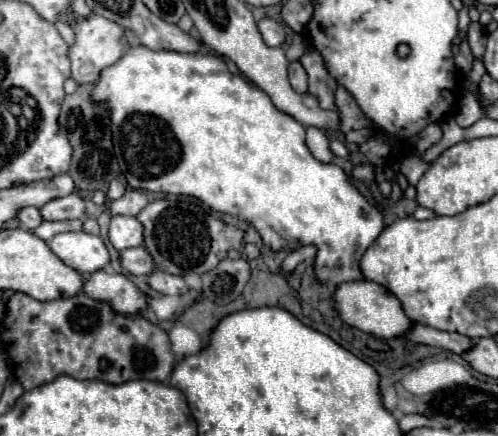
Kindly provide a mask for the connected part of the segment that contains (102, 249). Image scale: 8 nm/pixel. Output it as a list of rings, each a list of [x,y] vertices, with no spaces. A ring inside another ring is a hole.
[[[62,232],[48,242],[50,250],[80,274],[102,270],[110,262],[110,254],[100,236],[86,232]]]

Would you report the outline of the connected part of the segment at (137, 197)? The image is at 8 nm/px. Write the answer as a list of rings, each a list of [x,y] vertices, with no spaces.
[[[128,188],[122,198],[110,202],[110,214],[112,216],[118,216],[118,214],[122,214],[122,216],[136,216],[146,204],[148,204],[146,192]]]

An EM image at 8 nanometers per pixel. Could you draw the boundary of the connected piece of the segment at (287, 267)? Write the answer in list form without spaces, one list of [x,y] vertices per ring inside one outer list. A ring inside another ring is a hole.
[[[308,245],[291,252],[283,261],[281,268],[285,274],[292,273],[298,264],[305,260],[314,259],[316,255],[316,247]]]

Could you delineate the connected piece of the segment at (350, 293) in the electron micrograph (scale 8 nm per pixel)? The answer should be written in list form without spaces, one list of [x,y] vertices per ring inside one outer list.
[[[370,280],[340,284],[336,288],[334,300],[336,300],[336,308],[338,308],[338,312],[346,324],[356,326],[356,328],[360,328],[368,334],[374,334],[376,338],[382,338],[382,340],[404,336],[414,326],[414,322],[406,316],[400,300],[390,290],[386,290],[384,286],[370,282]]]

